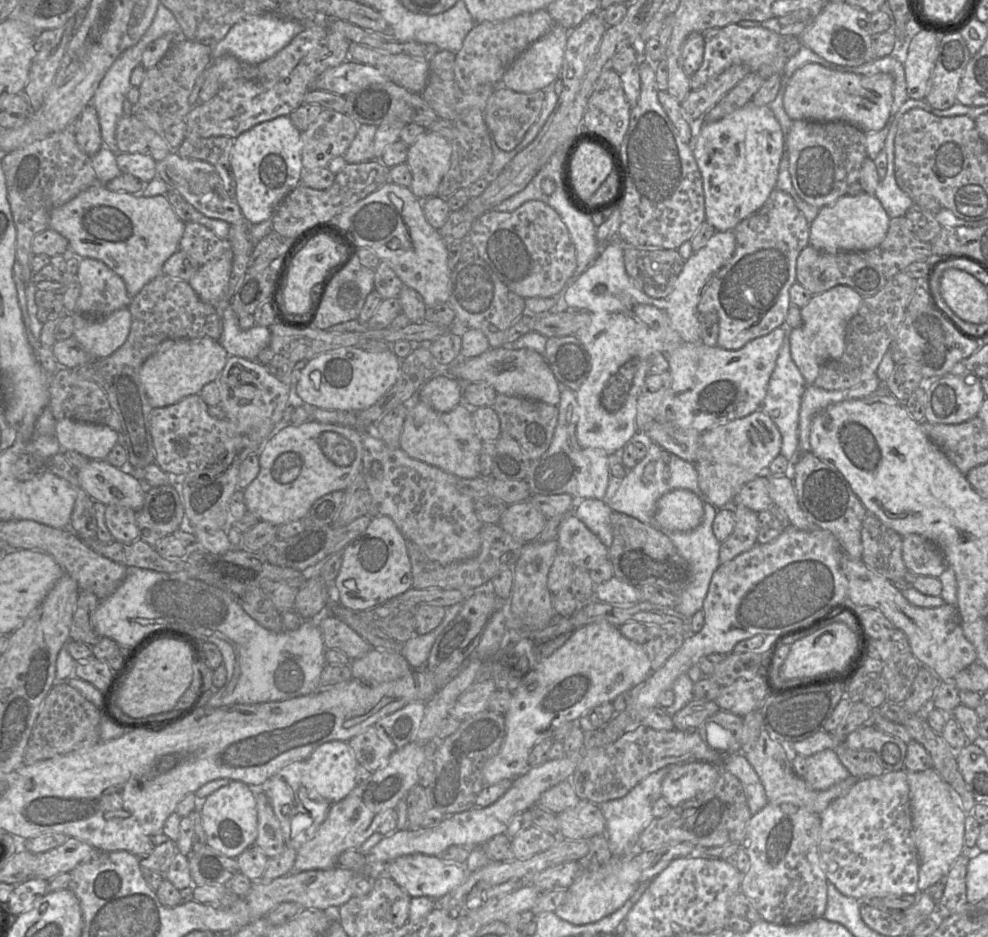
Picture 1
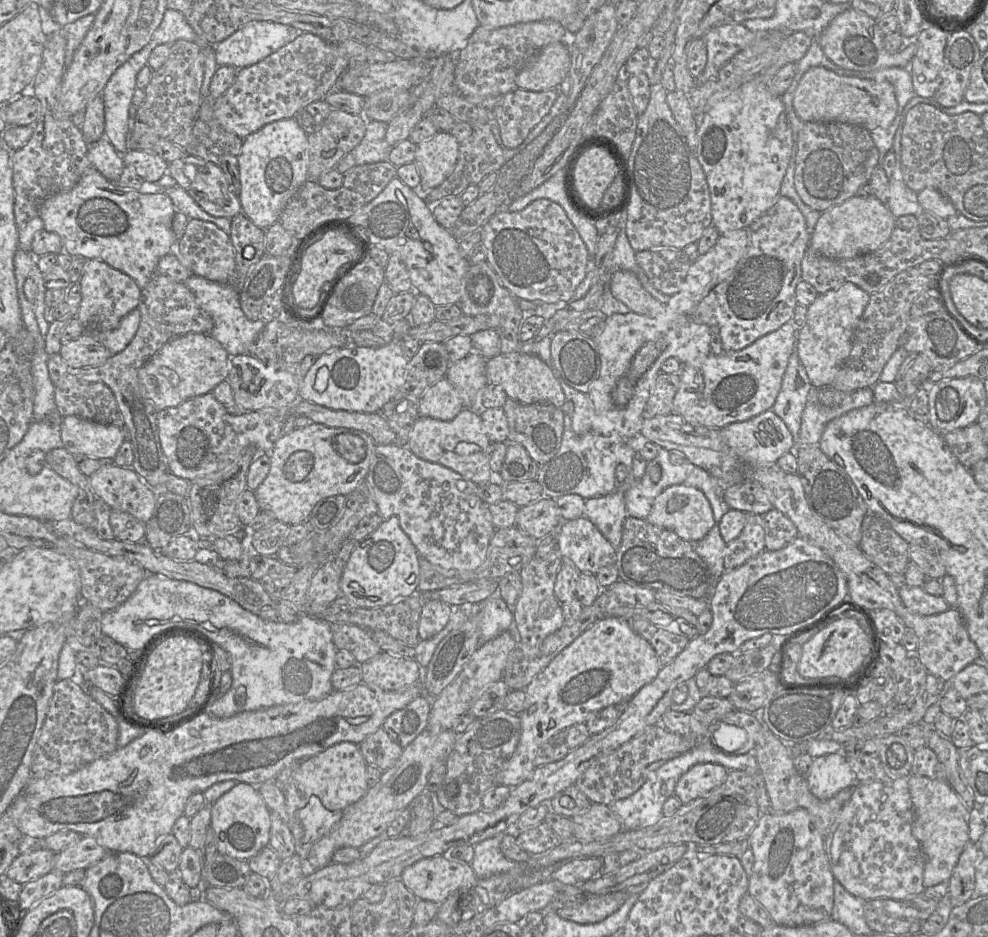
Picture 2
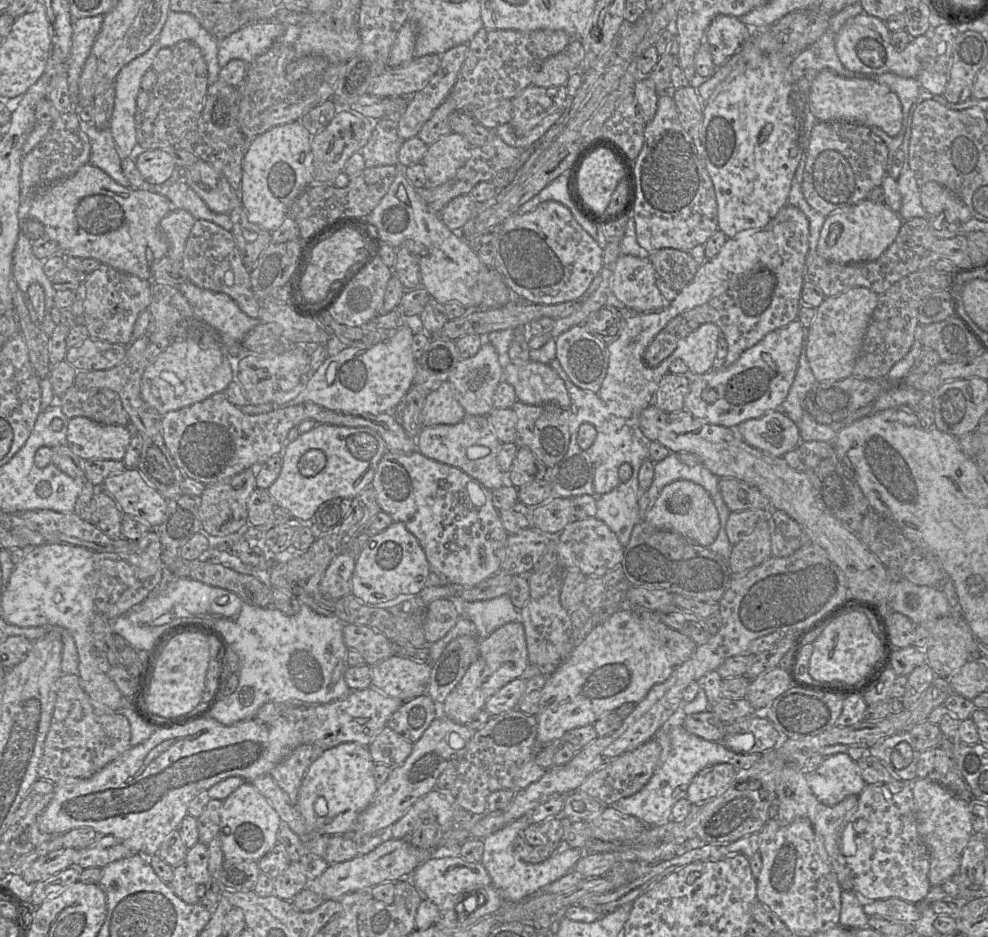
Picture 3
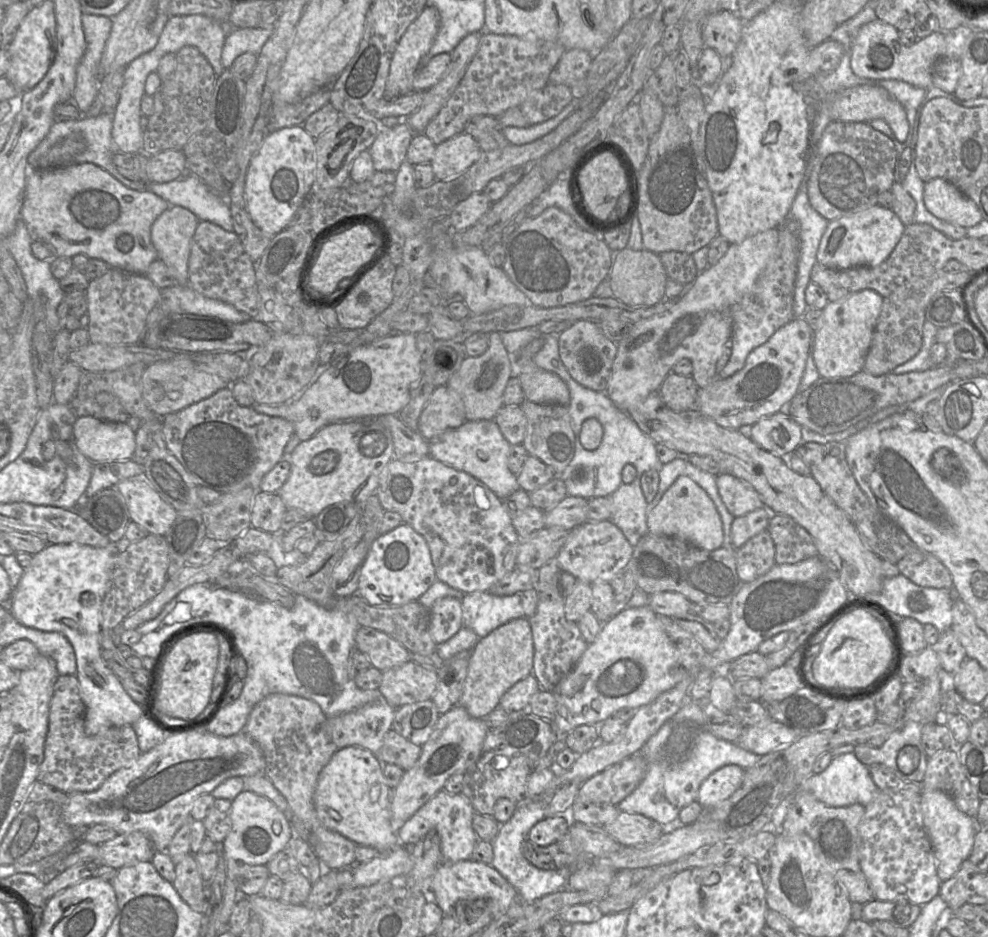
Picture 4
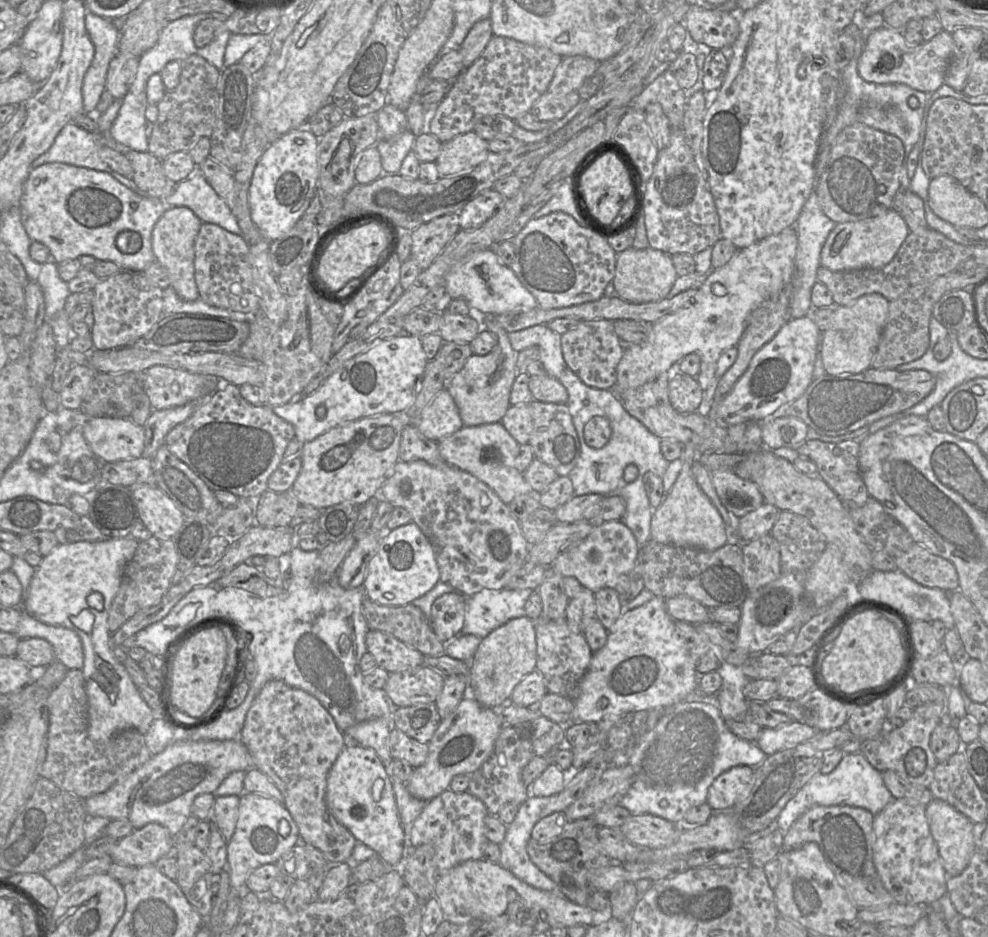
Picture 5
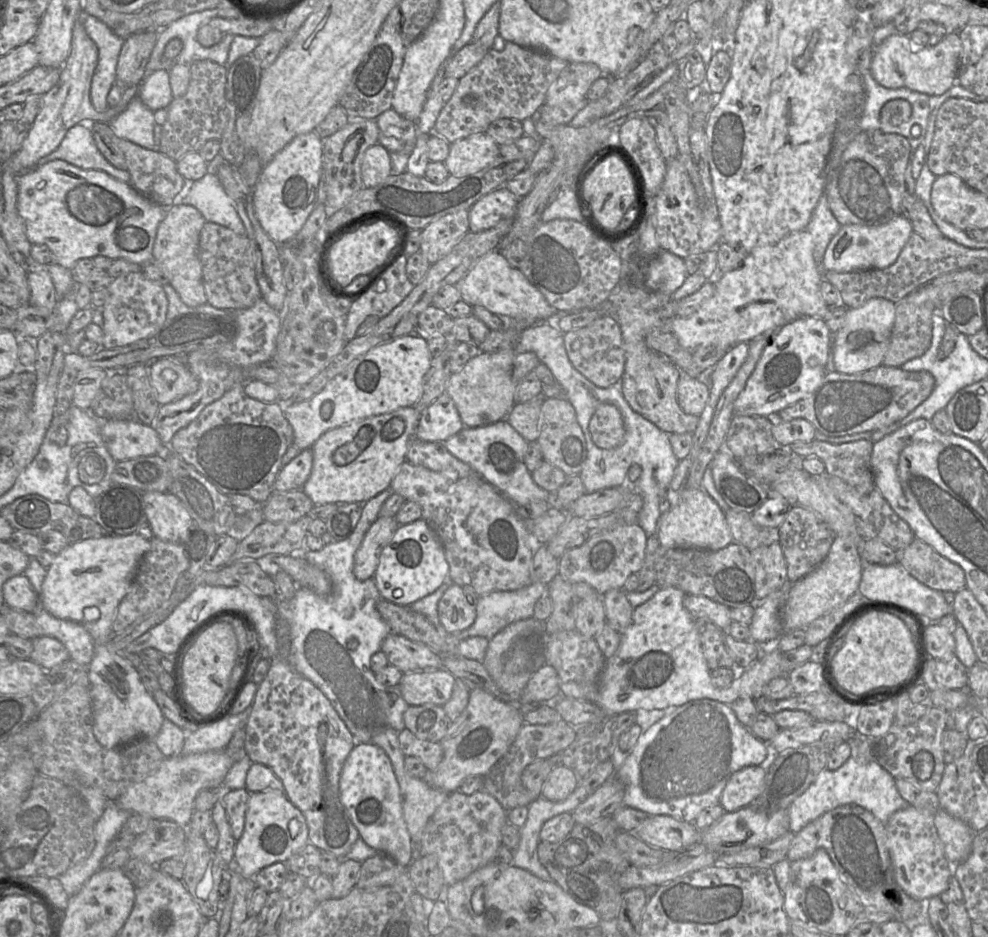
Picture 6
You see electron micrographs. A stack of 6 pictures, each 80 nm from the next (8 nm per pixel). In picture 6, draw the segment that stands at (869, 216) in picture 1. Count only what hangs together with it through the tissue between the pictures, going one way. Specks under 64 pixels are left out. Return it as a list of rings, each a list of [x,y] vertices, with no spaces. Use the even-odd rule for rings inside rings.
[[[903,215],[877,227],[842,225],[826,248],[822,259],[822,271],[848,273],[888,268],[896,262],[912,233],[910,221]]]

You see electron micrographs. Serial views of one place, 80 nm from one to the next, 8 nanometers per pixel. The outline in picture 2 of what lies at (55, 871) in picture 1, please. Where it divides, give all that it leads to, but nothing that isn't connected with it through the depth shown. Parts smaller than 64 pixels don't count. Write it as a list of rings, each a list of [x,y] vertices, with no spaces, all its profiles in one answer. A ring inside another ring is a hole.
[[[82,837],[65,850],[56,853],[54,857],[54,871],[58,871],[60,873],[68,873],[76,870],[86,870],[89,867],[97,864],[109,853],[120,853],[120,852],[109,852],[106,848],[99,845],[94,838]]]

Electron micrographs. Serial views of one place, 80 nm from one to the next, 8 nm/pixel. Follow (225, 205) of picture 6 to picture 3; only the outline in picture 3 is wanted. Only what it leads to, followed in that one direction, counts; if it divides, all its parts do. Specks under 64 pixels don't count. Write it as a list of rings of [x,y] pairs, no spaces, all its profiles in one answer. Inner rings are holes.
[[[178,181],[171,185],[144,182],[140,189],[167,197],[176,209],[188,211],[196,220],[211,221],[227,231],[232,230],[230,215],[211,211],[185,181]]]

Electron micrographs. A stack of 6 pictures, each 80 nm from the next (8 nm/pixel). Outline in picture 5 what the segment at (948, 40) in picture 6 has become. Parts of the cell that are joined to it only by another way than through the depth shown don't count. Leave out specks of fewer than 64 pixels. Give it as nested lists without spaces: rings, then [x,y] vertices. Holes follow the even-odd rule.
[[[885,25],[873,31],[865,40],[857,69],[866,81],[877,84],[901,83],[915,90],[932,93],[945,83],[953,50],[952,33],[945,30],[929,41],[910,46],[904,39],[903,30],[895,30]]]

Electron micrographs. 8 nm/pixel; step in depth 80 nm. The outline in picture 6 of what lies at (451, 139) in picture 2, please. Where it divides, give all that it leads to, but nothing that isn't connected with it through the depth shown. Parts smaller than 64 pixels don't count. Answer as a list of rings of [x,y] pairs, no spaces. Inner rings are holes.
[[[476,133],[451,143],[443,163],[450,176],[463,177],[491,166],[498,157],[499,144],[487,133]]]

